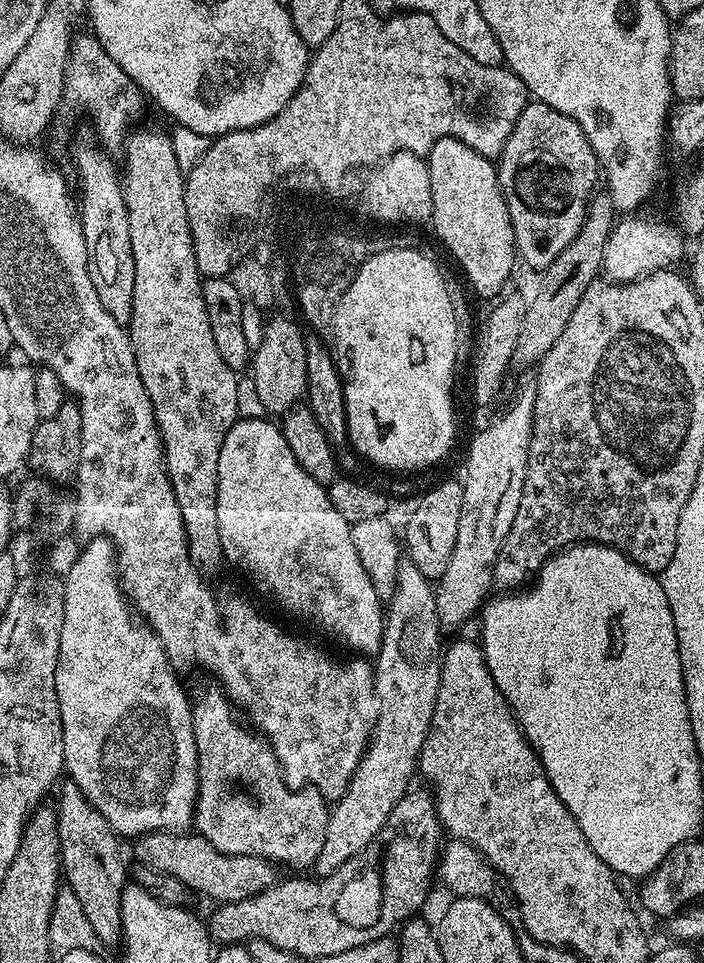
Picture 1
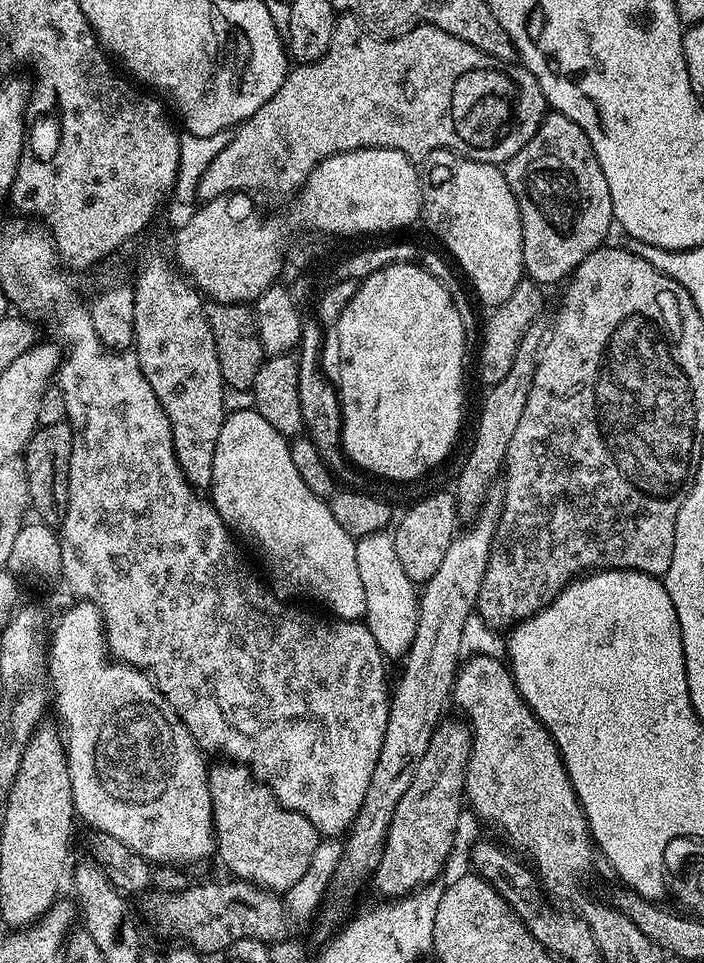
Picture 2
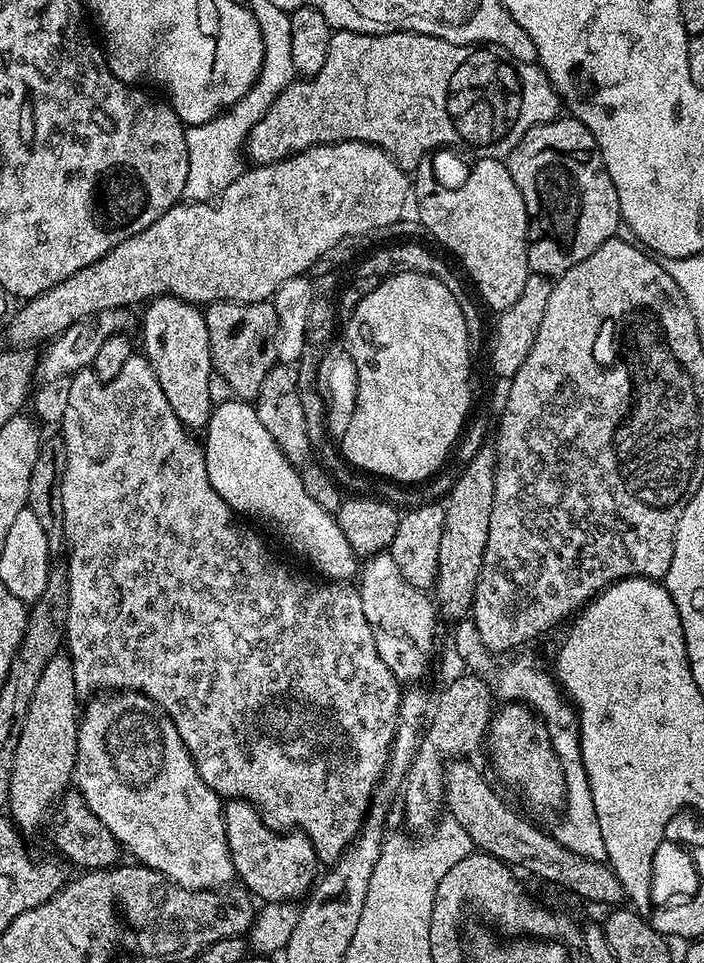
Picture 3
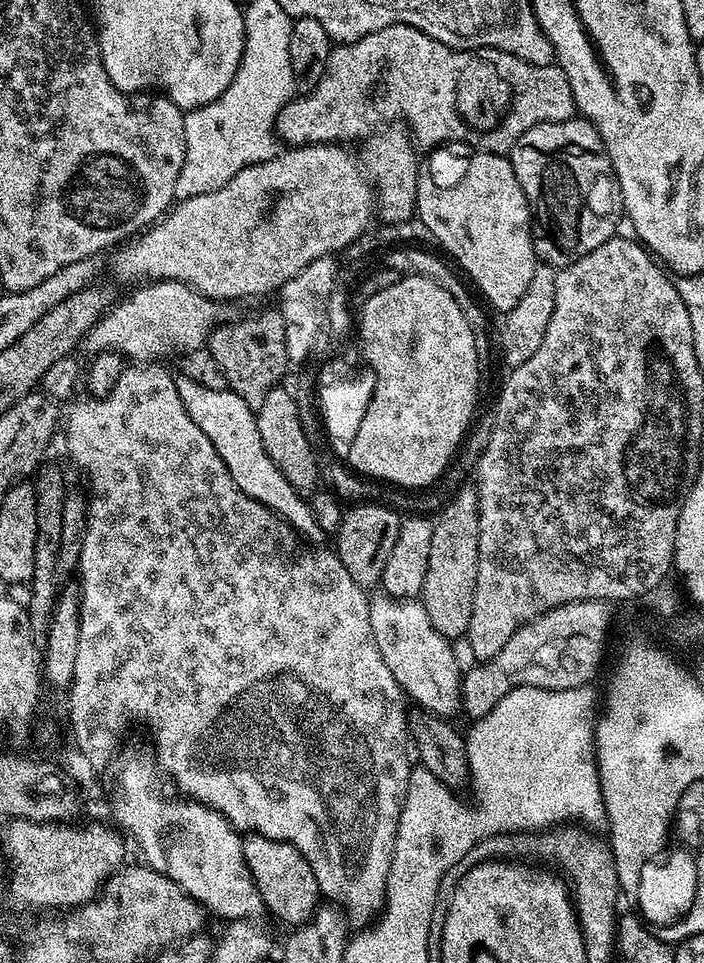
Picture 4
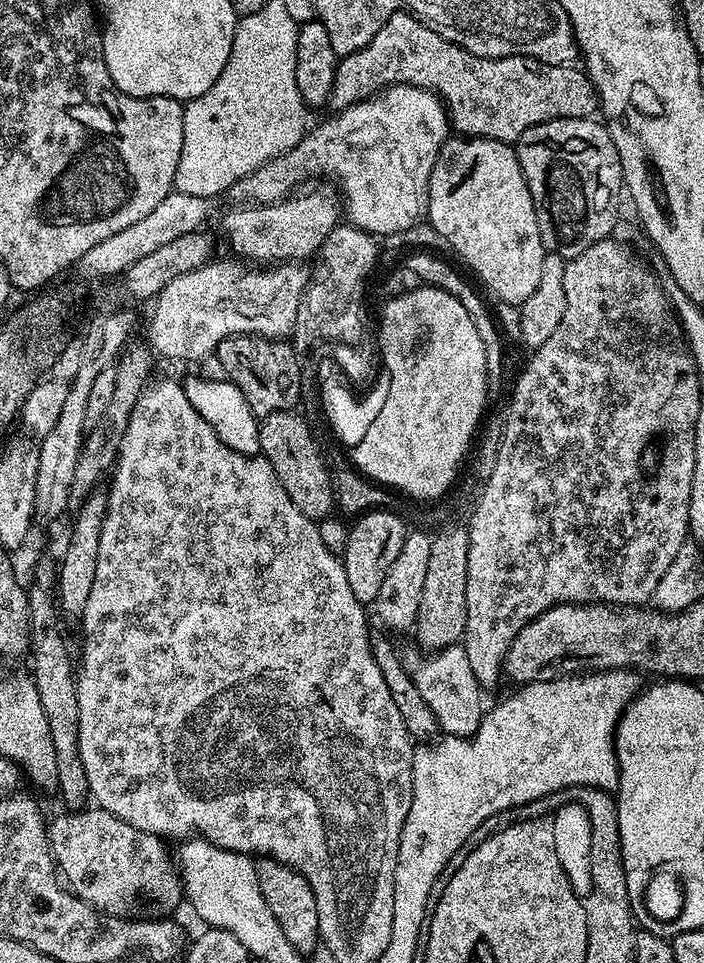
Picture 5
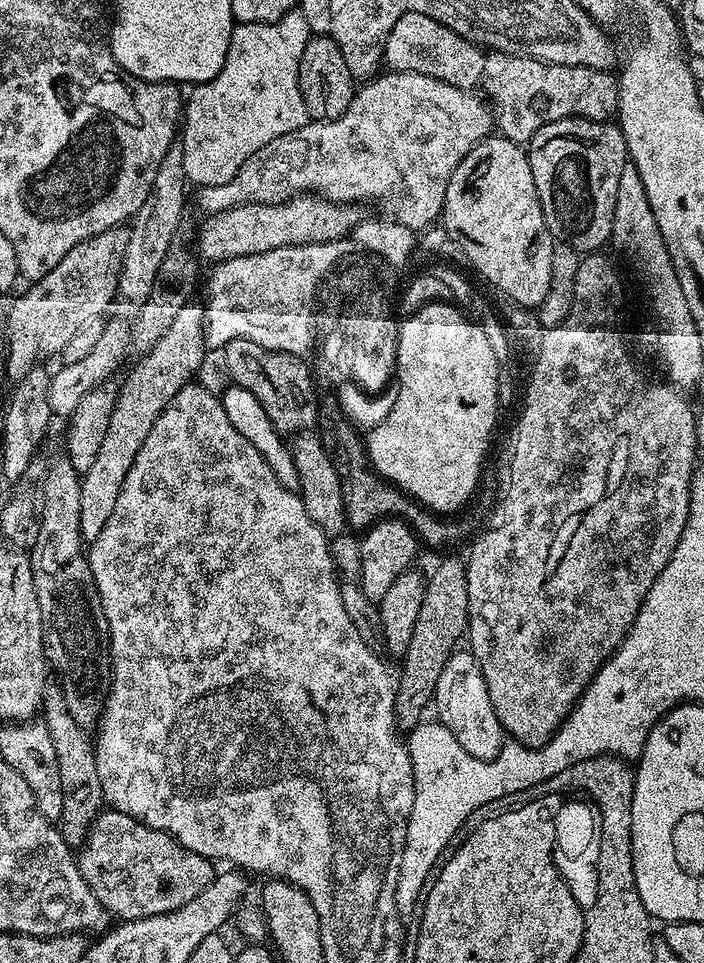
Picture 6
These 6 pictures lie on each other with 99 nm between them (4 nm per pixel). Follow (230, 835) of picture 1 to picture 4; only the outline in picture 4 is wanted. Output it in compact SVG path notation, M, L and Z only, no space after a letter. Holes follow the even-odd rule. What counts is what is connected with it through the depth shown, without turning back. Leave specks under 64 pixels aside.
M248 834L243 837L242 843L244 861L256 880L265 909L269 913L272 911L284 924L307 924L315 916L322 897L318 890L318 878L314 878L314 872L306 860L289 844L265 836Z

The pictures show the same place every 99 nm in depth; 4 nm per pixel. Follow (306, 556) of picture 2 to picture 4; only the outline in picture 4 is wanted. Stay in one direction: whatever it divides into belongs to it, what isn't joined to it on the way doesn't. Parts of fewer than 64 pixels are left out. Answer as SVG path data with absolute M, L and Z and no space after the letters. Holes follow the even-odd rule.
M187 374L175 377L178 398L182 398L182 406L186 406L186 414L210 438L214 450L226 462L234 482L247 496L262 502L267 508L272 509L281 518L288 521L303 537L319 537L321 531L316 521L315 514L312 513L309 501L305 497L298 495L292 486L286 482L282 470L270 462L270 454L262 446L262 438L258 434L256 425L256 412L238 394L234 394L231 388L222 390L207 389Z

